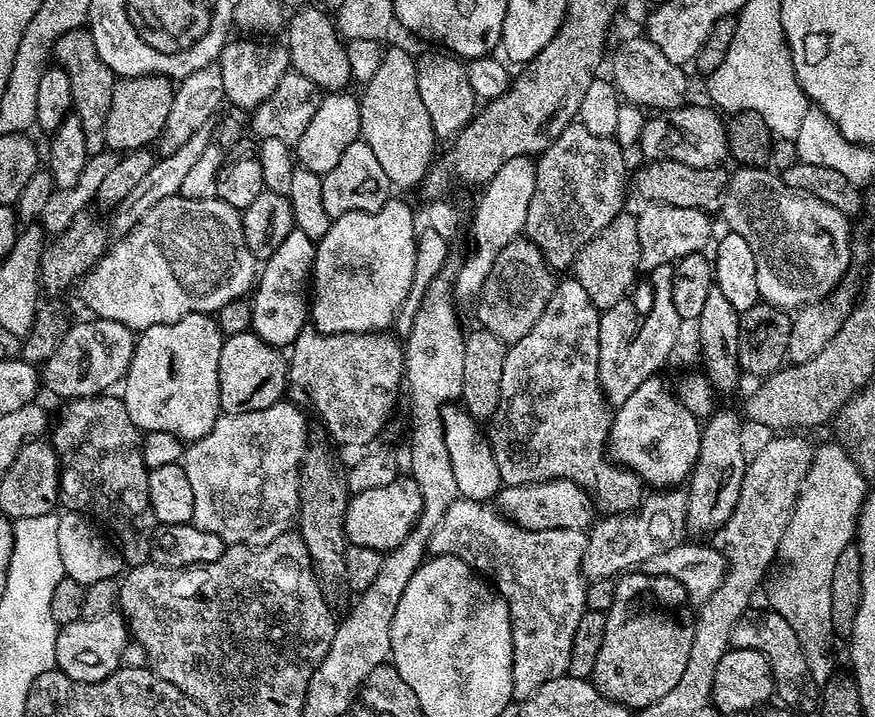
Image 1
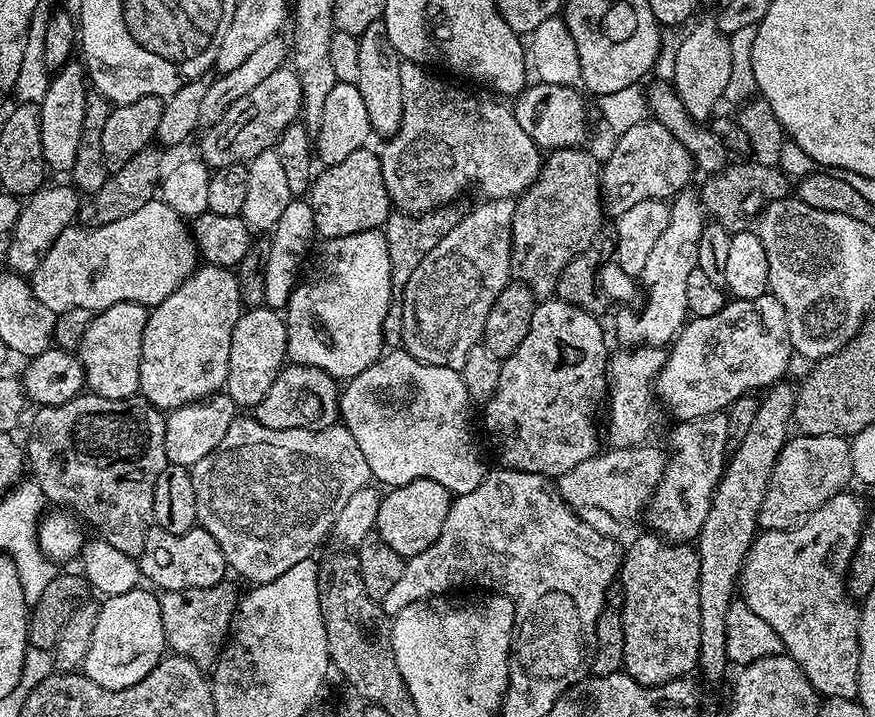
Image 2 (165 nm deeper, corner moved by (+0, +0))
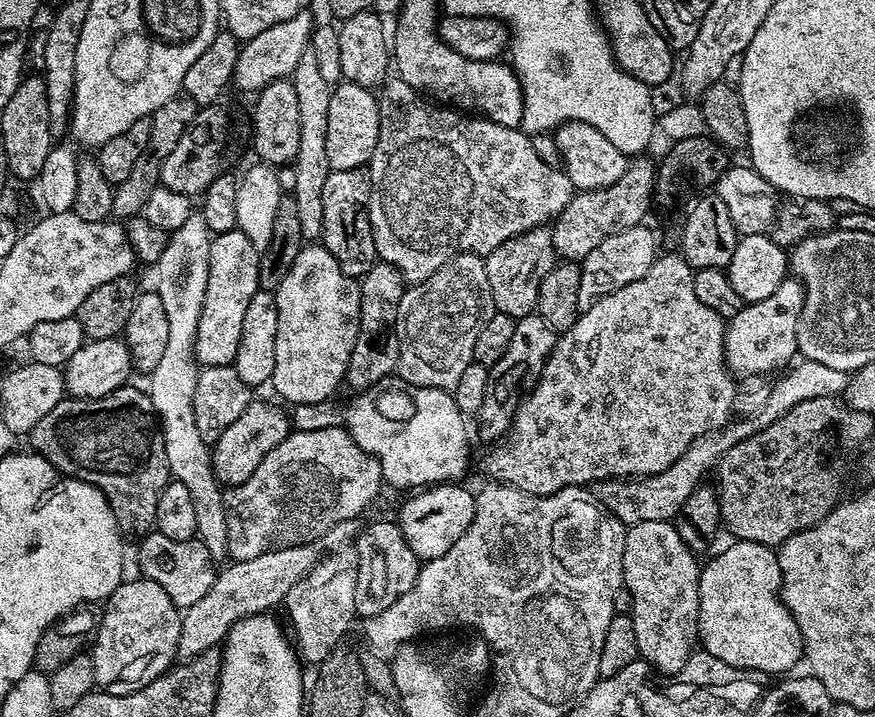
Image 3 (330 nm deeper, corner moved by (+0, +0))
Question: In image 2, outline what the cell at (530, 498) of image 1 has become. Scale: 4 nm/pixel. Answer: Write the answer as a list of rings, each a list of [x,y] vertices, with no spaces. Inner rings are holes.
[[[612,448],[591,456],[578,466],[561,471],[558,495],[568,509],[586,526],[594,526],[598,534],[620,538],[627,528],[636,524],[636,519],[645,515],[648,501],[656,493],[658,482],[664,473],[666,456],[656,448]]]

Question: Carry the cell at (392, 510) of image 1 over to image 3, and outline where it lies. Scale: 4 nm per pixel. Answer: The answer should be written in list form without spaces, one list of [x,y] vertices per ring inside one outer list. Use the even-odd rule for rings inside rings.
[[[439,483],[435,486],[425,487],[417,491],[400,508],[398,523],[402,534],[406,538],[406,546],[414,550],[414,554],[421,562],[442,558],[462,534],[466,534],[466,526],[474,522],[474,510],[476,509],[476,497],[470,491],[467,492],[459,483]]]

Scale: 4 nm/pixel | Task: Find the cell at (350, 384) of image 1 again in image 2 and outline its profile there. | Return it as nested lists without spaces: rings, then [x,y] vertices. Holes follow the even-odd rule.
[[[285,363],[278,378],[274,378],[274,386],[266,390],[266,398],[262,398],[262,402],[256,405],[254,416],[262,426],[270,426],[270,430],[326,430],[341,419],[338,381],[336,377],[326,374],[320,368]]]

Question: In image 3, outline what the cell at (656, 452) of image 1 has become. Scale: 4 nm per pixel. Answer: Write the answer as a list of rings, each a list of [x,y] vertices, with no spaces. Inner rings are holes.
[[[789,278],[774,290],[774,294],[770,294],[770,298],[747,305],[734,314],[727,321],[724,333],[724,359],[731,372],[740,378],[768,376],[791,365],[798,352],[796,339],[803,306],[804,285],[795,278]]]

